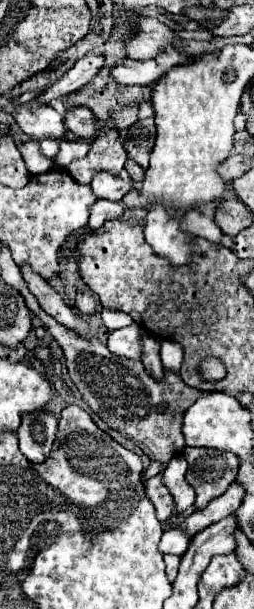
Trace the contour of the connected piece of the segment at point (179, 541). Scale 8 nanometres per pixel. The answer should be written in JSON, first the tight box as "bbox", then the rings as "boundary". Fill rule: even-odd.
{"bbox":[160,526,192,556],"boundary":[[[174,526],[170,530],[166,530],[162,534],[162,540],[160,540],[160,552],[162,554],[176,554],[176,556],[184,556],[188,546],[190,546],[192,538],[186,534],[184,528],[180,526]]]}

